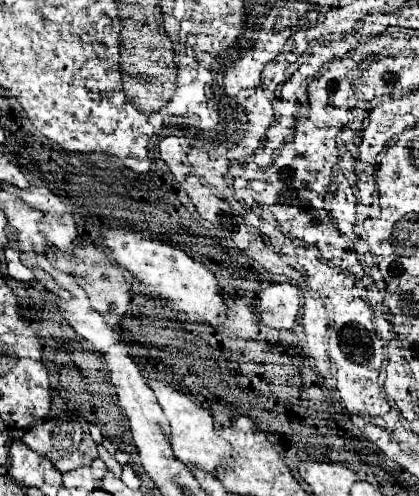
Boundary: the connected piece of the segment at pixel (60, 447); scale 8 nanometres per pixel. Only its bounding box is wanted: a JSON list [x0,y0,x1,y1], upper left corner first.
[21,419,97,473]

